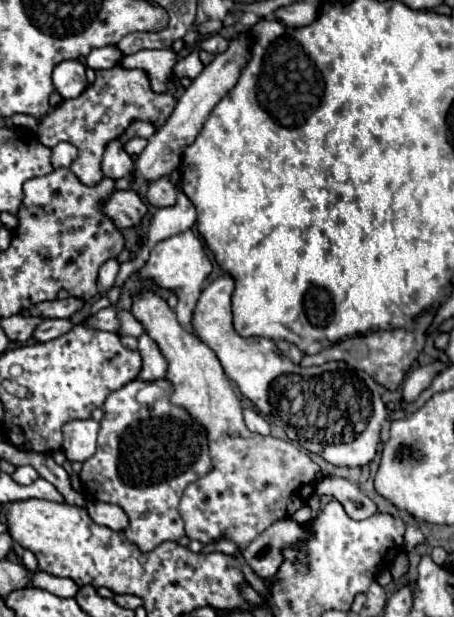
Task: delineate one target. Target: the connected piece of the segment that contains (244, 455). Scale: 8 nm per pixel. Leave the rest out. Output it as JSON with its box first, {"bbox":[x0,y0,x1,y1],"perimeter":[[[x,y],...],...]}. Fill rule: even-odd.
{"bbox":[132,289,322,549],"perimeter":[[[150,289],[136,291],[132,295],[132,313],[144,325],[146,335],[158,343],[168,361],[166,379],[170,379],[174,389],[172,403],[188,409],[208,431],[214,467],[206,477],[188,485],[184,491],[180,515],[186,523],[186,535],[200,543],[230,539],[244,549],[274,521],[288,519],[296,509],[306,505],[322,471],[290,441],[262,437],[246,427],[240,399],[236,397],[230,379],[224,375],[216,353],[178,323],[176,313],[160,295]]]}

